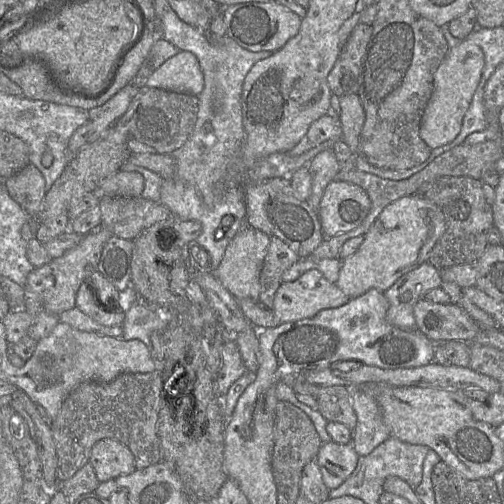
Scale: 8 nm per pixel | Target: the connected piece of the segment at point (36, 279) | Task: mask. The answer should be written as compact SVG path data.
M98 227L94 231L82 236L80 242L62 256L53 258L49 263L32 270L26 280L27 294L38 297L50 313L60 315L66 310L76 307L76 294L80 285L97 270L103 246L113 233L105 228Z

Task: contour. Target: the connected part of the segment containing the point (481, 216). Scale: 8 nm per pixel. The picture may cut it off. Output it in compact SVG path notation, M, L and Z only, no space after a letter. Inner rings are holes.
M447 176L424 183L415 193L435 203L445 217L445 232L437 240L427 258L427 263L439 271L477 262L488 246L487 238L493 227L493 214L491 206L485 200L482 184L480 180L471 177Z

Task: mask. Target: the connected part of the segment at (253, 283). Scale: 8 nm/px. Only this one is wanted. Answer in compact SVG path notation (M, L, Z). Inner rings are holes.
M245 224L230 240L214 274L222 285L237 299L259 300L260 272L268 251L271 236Z

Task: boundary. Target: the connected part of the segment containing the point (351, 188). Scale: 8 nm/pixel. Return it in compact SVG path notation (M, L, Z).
M333 180L321 197L318 217L325 237L333 237L357 228L368 215L371 200L358 185Z

